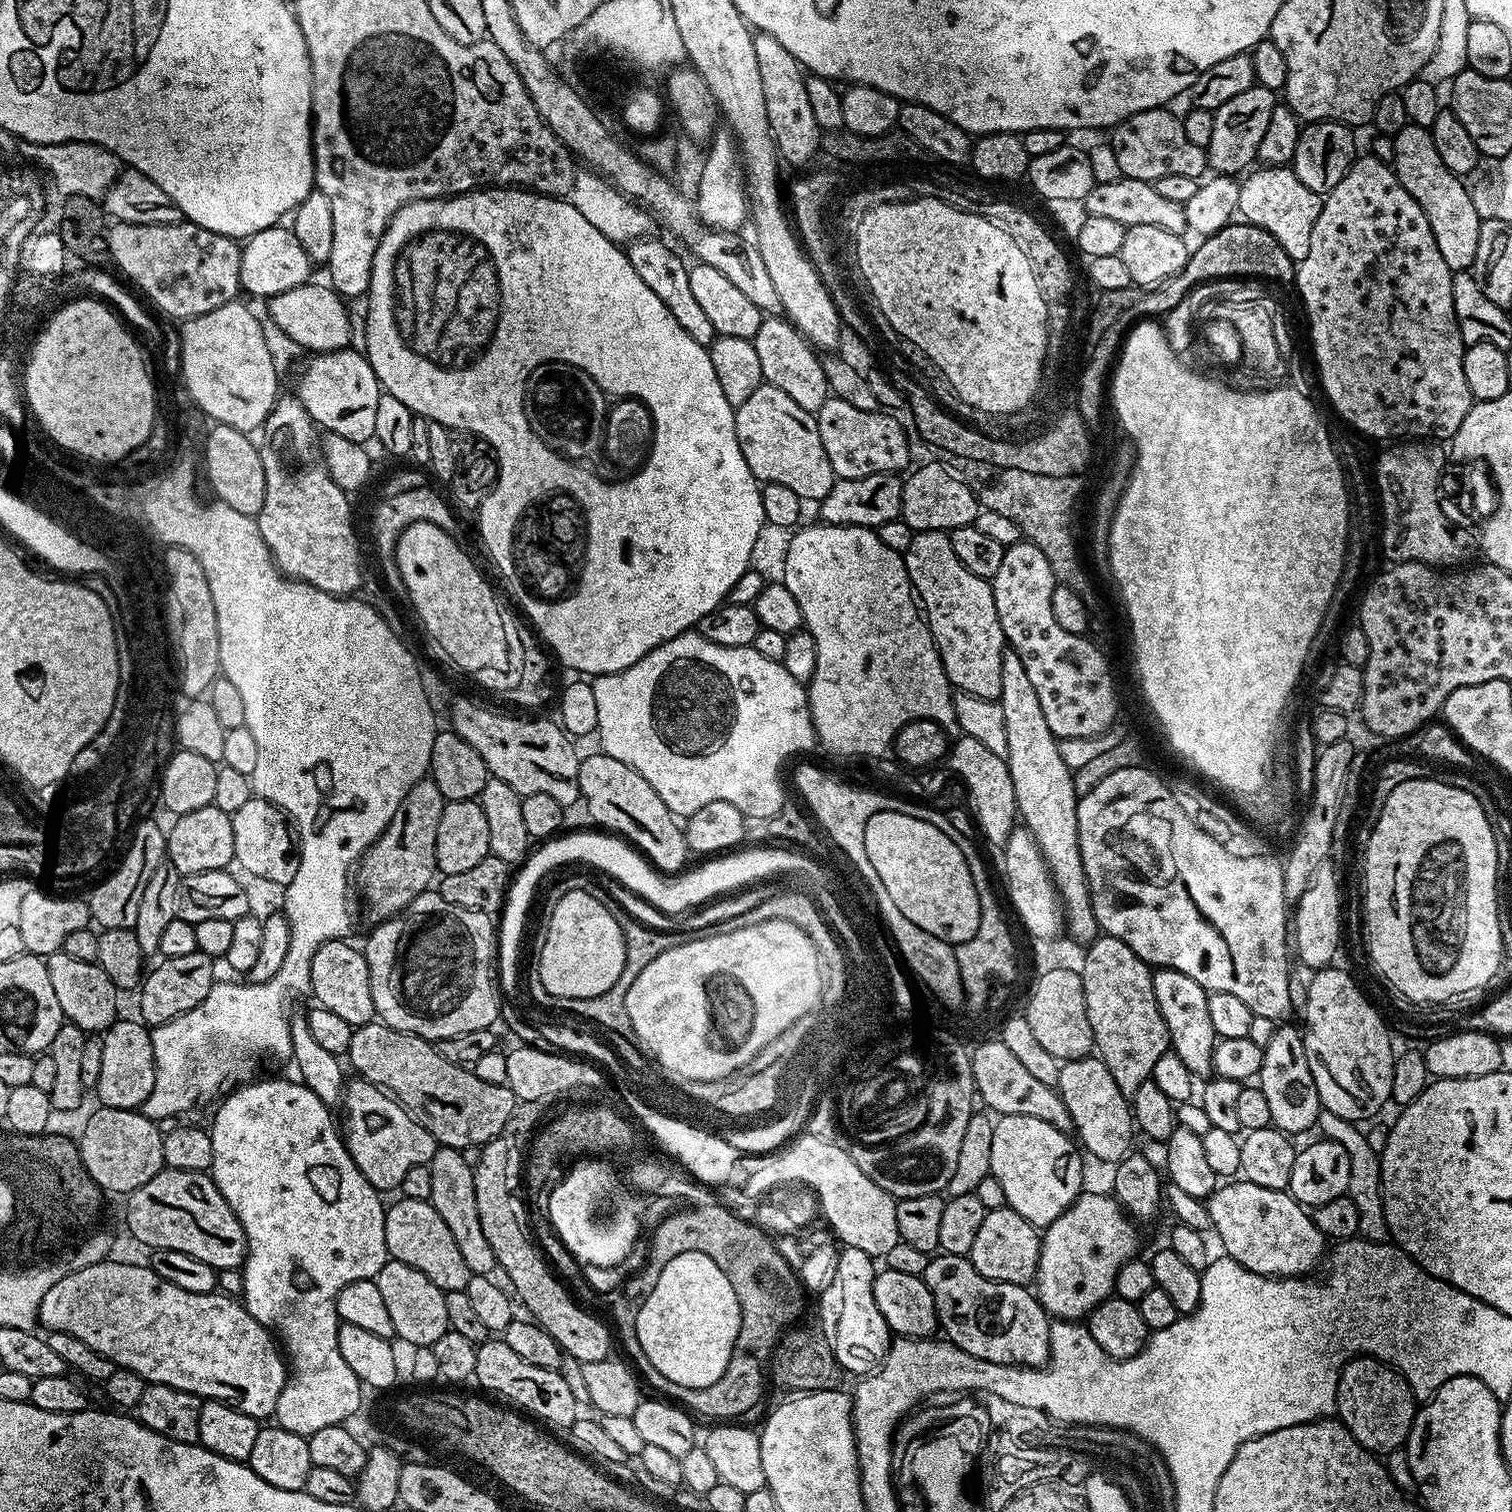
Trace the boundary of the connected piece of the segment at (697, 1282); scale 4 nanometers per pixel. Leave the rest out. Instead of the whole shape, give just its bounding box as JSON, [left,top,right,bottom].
[634,1252,740,1388]

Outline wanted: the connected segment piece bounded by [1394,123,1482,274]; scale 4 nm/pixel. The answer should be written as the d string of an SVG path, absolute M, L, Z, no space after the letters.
M1407 123L1402 131L1396 133L1394 143L1396 176L1404 189L1422 206L1432 227L1434 242L1438 242L1438 254L1442 254L1442 262L1446 262L1453 274L1469 271L1476 262L1482 223L1478 210L1474 210L1469 185L1461 177L1455 176L1438 156L1429 129Z

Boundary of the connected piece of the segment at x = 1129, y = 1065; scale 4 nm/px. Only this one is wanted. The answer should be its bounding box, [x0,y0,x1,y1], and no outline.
[1082,934,1170,1098]

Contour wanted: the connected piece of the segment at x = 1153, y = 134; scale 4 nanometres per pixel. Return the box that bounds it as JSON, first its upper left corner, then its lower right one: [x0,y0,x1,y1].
[1111,107,1209,182]

